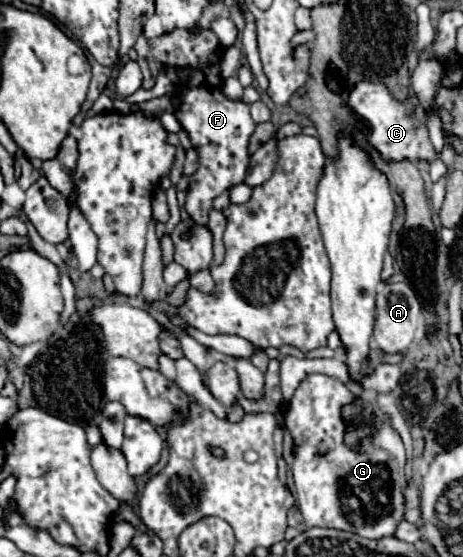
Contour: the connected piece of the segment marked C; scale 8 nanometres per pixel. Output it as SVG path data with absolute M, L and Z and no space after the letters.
M359 83L351 95L349 95L349 107L357 113L357 117L367 125L369 129L369 143L389 161L397 159L425 159L433 161L437 157L429 135L425 127L425 111L419 107L419 103L411 97L407 103L395 101L385 85L379 83Z

